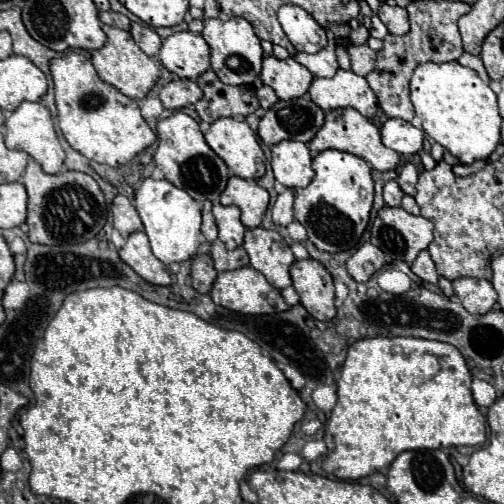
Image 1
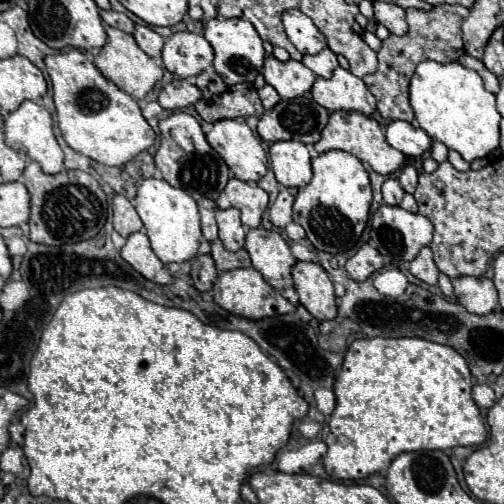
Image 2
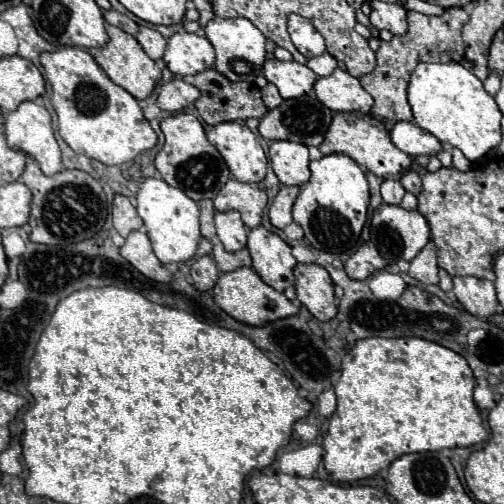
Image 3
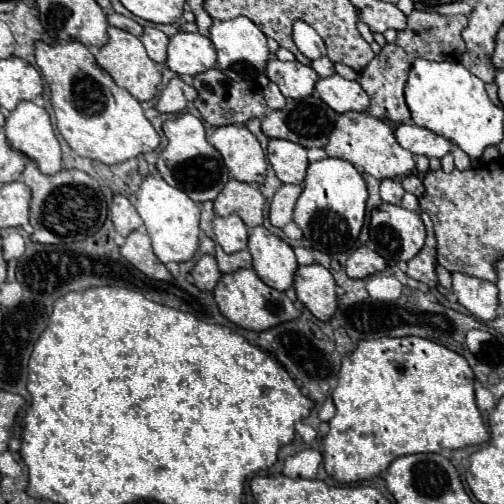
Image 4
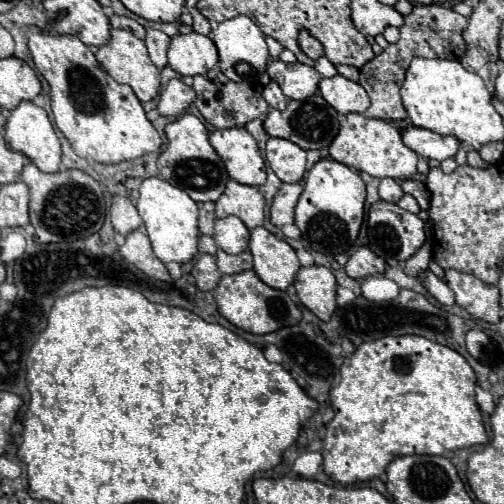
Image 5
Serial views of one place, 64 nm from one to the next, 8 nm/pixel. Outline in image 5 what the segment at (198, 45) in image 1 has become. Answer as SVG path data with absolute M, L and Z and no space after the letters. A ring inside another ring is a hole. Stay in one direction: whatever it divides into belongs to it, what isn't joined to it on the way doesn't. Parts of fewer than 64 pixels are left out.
M190 32L190 34L176 34L168 48L168 62L180 74L204 74L212 70L218 62L218 52L214 42L208 36Z

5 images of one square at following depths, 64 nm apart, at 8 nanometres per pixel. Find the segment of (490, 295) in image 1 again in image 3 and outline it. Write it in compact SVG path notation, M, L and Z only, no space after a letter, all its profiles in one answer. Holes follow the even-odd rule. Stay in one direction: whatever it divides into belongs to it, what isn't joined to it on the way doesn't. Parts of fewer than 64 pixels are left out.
M456 276L454 294L470 314L480 318L492 316L498 308L496 288L490 280L480 280L474 276Z

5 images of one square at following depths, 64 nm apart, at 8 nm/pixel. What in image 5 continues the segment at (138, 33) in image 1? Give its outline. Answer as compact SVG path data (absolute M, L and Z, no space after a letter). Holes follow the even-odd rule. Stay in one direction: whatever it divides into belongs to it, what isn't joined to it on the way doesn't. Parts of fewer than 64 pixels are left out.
M148 28L148 34L144 38L146 46L148 46L148 54L150 54L150 60L154 62L156 68L164 68L168 66L168 58L166 58L166 50L168 50L168 44L170 44L170 38L160 32L160 30L154 30L154 28Z

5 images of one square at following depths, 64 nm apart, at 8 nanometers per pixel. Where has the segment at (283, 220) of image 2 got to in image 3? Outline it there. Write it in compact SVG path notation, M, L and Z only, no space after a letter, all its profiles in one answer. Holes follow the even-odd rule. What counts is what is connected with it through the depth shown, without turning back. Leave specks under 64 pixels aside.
M282 186L276 198L270 204L270 222L276 228L286 228L292 224L292 206L298 196L300 188L298 186Z

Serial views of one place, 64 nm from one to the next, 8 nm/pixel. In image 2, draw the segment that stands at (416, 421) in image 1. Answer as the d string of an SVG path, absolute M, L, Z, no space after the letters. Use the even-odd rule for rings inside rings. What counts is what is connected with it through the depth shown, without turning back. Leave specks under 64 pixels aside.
M400 337L400 338L362 338L362 340L354 340L350 344L350 348L344 354L344 364L342 364L342 372L334 384L334 392L336 392L336 408L330 416L328 422L328 436L326 436L326 446L328 452L324 456L324 468L331 479L335 481L344 480L360 480L386 470L390 466L390 462L402 454L402 452L418 452L418 450L446 450L447 448L454 448L456 446L476 446L482 444L486 440L486 428L484 428L484 420L482 414L476 406L476 402L472 400L472 374L470 368L466 364L466 360L450 346L442 346L430 340L422 340L416 337Z

